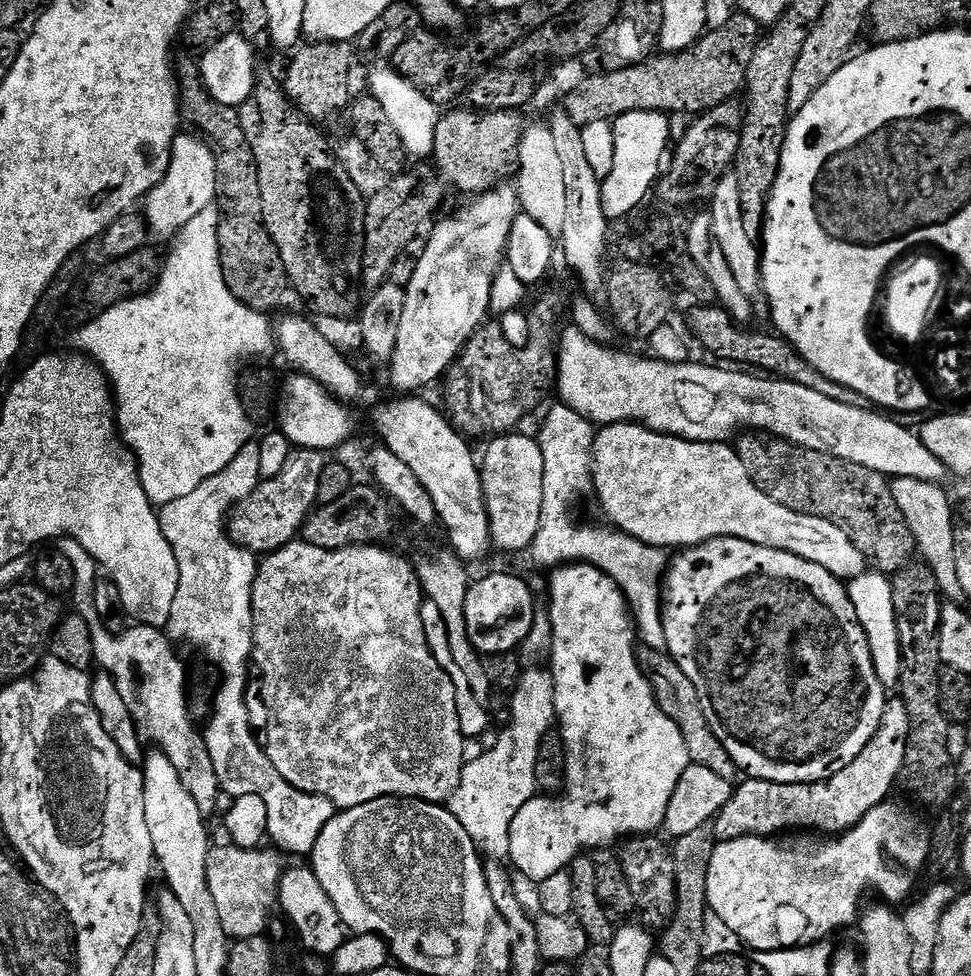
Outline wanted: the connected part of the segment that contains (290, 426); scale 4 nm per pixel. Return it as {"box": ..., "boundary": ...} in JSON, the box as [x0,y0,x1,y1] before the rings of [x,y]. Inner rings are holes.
{"box":[275,374,352,454],"boundary":[[[291,374],[283,377],[278,388],[278,399],[275,401],[276,416],[280,419],[278,430],[297,449],[313,448],[325,454],[331,448],[340,448],[352,436],[352,416],[345,405],[337,400],[331,392],[314,378]]]}

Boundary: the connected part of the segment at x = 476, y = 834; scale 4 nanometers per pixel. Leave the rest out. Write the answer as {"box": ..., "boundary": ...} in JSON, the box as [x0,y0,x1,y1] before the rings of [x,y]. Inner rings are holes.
{"box":[446,667,556,858],"boundary":[[[543,667],[530,668],[521,671],[518,686],[511,693],[512,697],[512,719],[508,721],[504,732],[500,736],[500,741],[496,745],[485,747],[481,758],[464,765],[462,778],[454,790],[454,794],[449,796],[446,807],[462,822],[466,834],[476,844],[477,849],[488,858],[504,858],[508,856],[510,850],[510,826],[514,822],[514,814],[526,806],[532,797],[537,795],[538,787],[535,782],[535,762],[538,760],[539,743],[548,731],[554,728],[556,719],[556,699],[554,698],[554,682],[551,671]]]}

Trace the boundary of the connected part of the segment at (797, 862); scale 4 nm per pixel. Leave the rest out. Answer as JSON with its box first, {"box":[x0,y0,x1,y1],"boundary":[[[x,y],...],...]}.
{"box":[706,802,932,952],"boundary":[[[885,802],[883,804],[879,804],[878,806],[874,806],[874,810],[867,812],[867,814],[865,814],[865,816],[863,816],[860,821],[857,822],[857,824],[853,824],[851,828],[841,831],[835,838],[817,838],[812,834],[788,834],[783,838],[769,838],[766,836],[743,836],[742,838],[734,838],[733,840],[720,840],[716,845],[714,854],[710,858],[710,870],[708,871],[708,877],[706,878],[706,886],[708,887],[708,906],[711,915],[716,915],[717,918],[720,919],[721,922],[724,923],[725,926],[728,927],[729,930],[732,931],[738,939],[741,940],[742,943],[749,944],[749,949],[755,950],[757,952],[781,952],[781,950],[784,948],[804,948],[807,944],[819,944],[821,942],[827,941],[829,939],[828,935],[830,935],[831,932],[836,932],[839,930],[839,928],[846,927],[847,924],[855,925],[857,923],[858,917],[862,912],[862,903],[860,904],[860,899],[862,899],[863,896],[867,894],[868,888],[873,888],[873,890],[876,891],[882,899],[884,899],[881,901],[887,902],[889,905],[899,905],[899,900],[905,899],[904,901],[907,901],[909,899],[907,896],[911,894],[912,887],[914,887],[915,884],[919,882],[920,875],[925,875],[926,869],[928,867],[928,855],[930,854],[930,846],[932,845],[932,833],[930,831],[929,825],[924,825],[923,822],[920,821],[919,818],[911,812],[910,809],[903,808],[903,806],[900,804],[892,803],[893,802]]]}

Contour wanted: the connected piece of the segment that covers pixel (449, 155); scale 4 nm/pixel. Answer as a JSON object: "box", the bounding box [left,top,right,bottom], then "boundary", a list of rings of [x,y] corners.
{"box":[431,106,522,194],"boundary":[[[465,106],[458,108],[457,112],[445,111],[441,115],[431,159],[436,160],[436,168],[446,183],[453,184],[460,192],[483,194],[513,175],[518,164],[522,123],[515,111],[473,111]]]}

